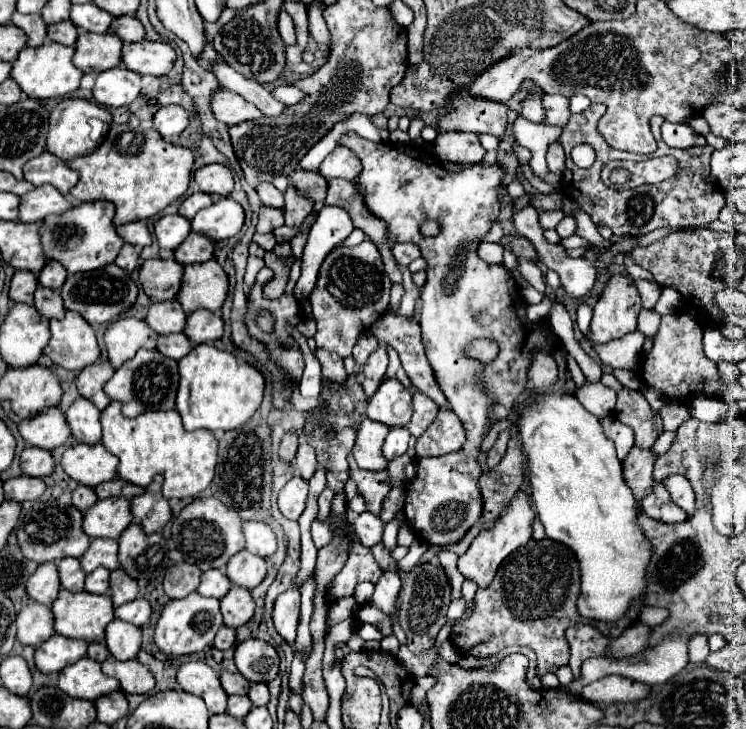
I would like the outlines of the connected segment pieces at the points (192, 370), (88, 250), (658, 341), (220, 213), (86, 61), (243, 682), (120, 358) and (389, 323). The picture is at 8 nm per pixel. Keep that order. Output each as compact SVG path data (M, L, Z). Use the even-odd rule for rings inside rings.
M198 344L178 362L180 386L176 398L176 410L182 416L182 424L188 432L206 428L234 430L242 426L258 410L264 396L264 376L234 354L218 350L210 344Z
M106 200L96 202L82 202L64 214L50 214L44 218L40 226L40 244L42 252L48 260L58 260L68 274L76 272L90 272L96 268L102 268L106 264L112 264L118 256L120 246L124 244L116 228L112 226L114 218L114 204Z
M674 312L674 314L662 316L660 330L654 336L654 348L650 354L642 356L642 362L636 372L640 374L644 384L658 388L667 398L682 403L686 398L680 396L700 394L710 398L710 396L716 396L722 388L722 380L716 364L710 362L702 350L702 328L686 312Z
M222 198L216 204L202 208L192 218L192 230L218 242L236 236L244 224L244 210L232 198Z
M82 32L76 40L74 66L82 72L102 72L122 62L122 40L112 32Z
M222 672L220 682L222 682L222 688L226 694L246 694L246 690L250 686L250 682L246 678L242 678L238 672L236 674Z
M120 318L120 320L112 322L104 334L104 344L108 350L110 364L114 368L118 368L118 366L122 366L122 362L134 358L134 354L140 348L154 350L156 338L158 338L158 334L154 334L154 330L150 330L144 320Z
M384 314L372 328L370 332L384 344L390 344L400 360L402 360L402 366L408 374L408 378L412 380L412 384L416 386L416 390L422 390L426 396L430 396L440 408L448 408L448 400L444 396L444 392L440 390L434 374L432 374L432 368L428 364L428 358L424 354L424 346L422 346L422 338L420 338L420 326L416 322L416 318L404 318L404 316L394 316L394 314Z

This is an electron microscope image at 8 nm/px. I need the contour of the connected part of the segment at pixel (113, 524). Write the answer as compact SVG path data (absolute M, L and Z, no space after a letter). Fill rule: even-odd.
M106 498L98 500L90 510L84 512L82 530L90 538L118 538L118 534L122 534L130 522L130 500Z

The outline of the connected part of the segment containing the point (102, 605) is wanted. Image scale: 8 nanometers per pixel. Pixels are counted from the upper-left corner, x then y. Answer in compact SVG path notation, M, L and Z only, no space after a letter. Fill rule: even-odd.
M60 590L58 598L52 602L52 614L58 634L86 642L102 642L104 628L114 620L110 596L90 592L70 594L68 590Z

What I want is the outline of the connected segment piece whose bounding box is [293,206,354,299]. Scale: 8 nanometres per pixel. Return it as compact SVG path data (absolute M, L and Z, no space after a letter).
M324 206L320 210L304 247L300 277L293 290L298 299L308 298L324 258L352 230L354 224L346 210L336 206Z

